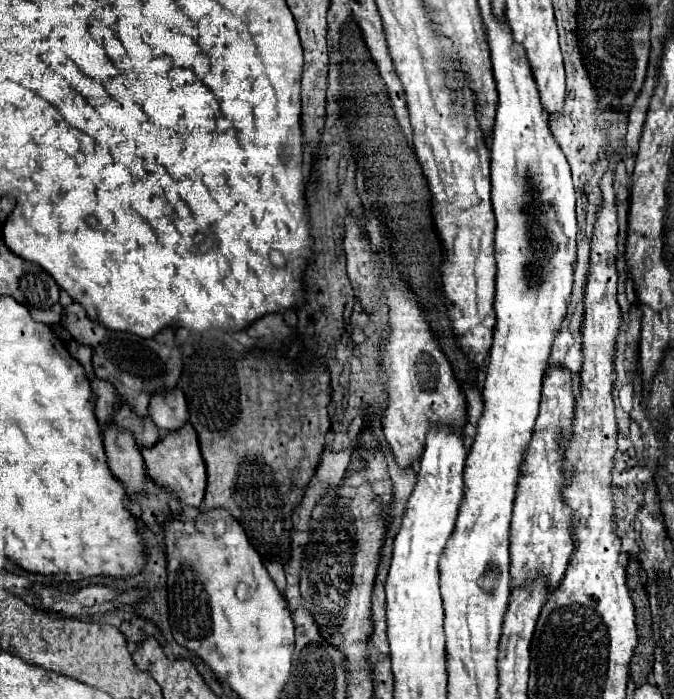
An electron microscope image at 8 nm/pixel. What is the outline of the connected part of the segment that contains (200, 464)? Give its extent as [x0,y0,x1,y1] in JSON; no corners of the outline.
[143,422,207,506]

